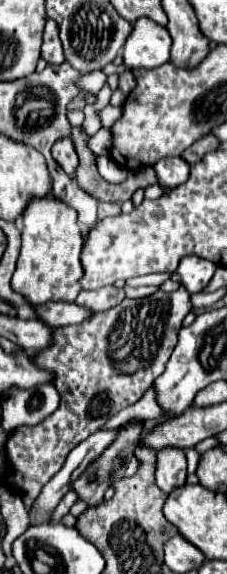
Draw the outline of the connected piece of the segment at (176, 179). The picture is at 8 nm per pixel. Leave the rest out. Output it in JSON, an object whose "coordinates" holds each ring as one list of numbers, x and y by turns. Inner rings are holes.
{"coordinates":[[183,157,161,159,161,161,157,161,155,171,157,171,157,177,159,177,159,185,171,187,171,189,185,183,187,177,189,177,189,165]]}

